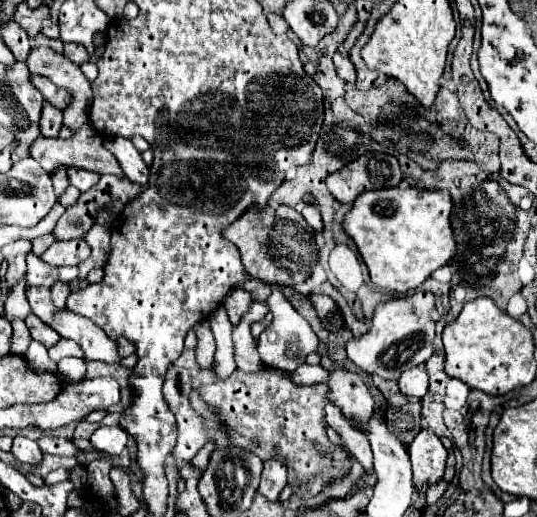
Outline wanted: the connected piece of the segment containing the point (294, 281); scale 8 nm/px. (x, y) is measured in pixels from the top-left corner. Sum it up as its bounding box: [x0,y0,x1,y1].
[222,205,318,287]

